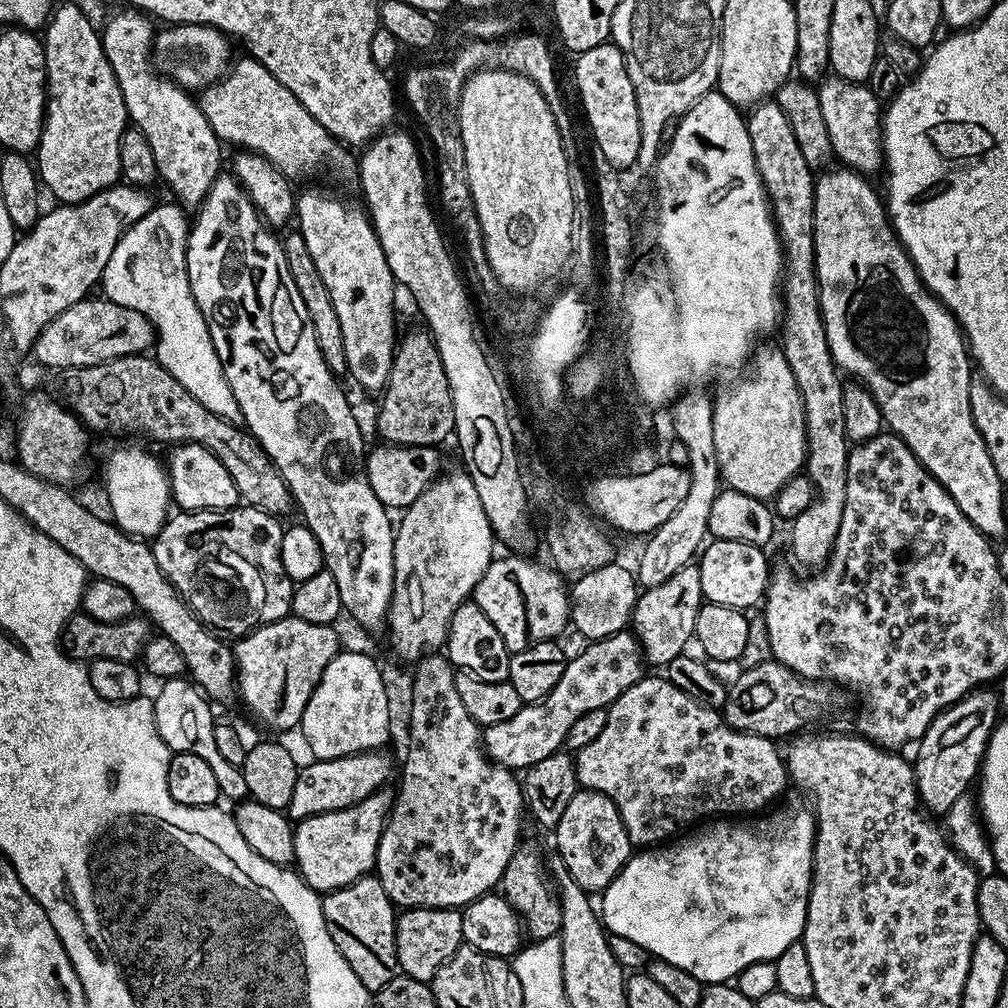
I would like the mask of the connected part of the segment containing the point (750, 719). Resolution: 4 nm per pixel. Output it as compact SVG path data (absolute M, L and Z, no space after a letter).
M777 660L762 662L760 666L743 669L739 674L741 676L736 681L728 684L728 697L722 709L724 721L739 732L769 738L791 737L826 719L836 708L837 689L831 683L806 680Z

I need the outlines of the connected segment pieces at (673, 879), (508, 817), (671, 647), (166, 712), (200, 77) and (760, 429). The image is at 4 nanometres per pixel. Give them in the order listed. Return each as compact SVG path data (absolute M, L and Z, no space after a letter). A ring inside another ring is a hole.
M807 807L805 808L800 808L797 812L792 808L784 808L781 812L769 811L755 818L716 818L711 822L701 823L699 827L692 830L697 832L689 831L687 833L689 836L680 845L676 845L676 842L668 842L663 846L652 846L647 850L637 851L626 862L623 870L616 875L614 882L610 882L610 886L602 893L604 901L599 901L598 912L605 929L611 935L621 935L622 938L638 943L655 959L665 960L694 974L694 978L698 978L705 985L731 981L742 970L746 970L746 966L759 960L774 962L778 954L786 950L786 946L797 943L804 935L806 910L812 885L812 862L816 851L816 817Z
M425 654L415 661L414 668L416 668L416 673L412 676L412 705L408 708L408 736L412 739L412 749L404 756L404 773L400 776L400 789L395 789L392 813L388 816L386 826L382 830L382 838L378 842L374 874L382 882L393 905L399 906L401 909L454 908L460 910L480 896L491 893L499 885L500 879L504 877L506 862L510 862L510 858L516 853L516 849L521 843L520 815L525 815L526 812L525 792L513 769L504 768L488 759L488 755L482 747L481 725L476 724L474 718L470 718L466 706L462 706L462 698L458 698L457 669L453 668L452 663L448 661L447 655Z
M696 566L678 570L673 576L666 578L666 582L645 587L637 595L630 628L638 639L643 657L649 665L666 666L671 660L682 655L688 643L693 643L698 610L703 600L700 569Z
M188 678L165 680L159 685L160 693L154 696L152 709L156 719L156 733L166 742L173 752L189 752L198 754L198 758L206 761L206 766L214 770L214 778L218 778L221 797L229 796L232 802L239 802L248 796L248 787L243 771L237 765L226 762L214 743L214 726L217 721L212 717L213 705L209 703L203 692Z
M174 24L164 26L152 41L152 59L155 67L168 79L185 90L203 90L223 77L233 59L229 37L205 24Z
M757 347L750 357L751 368L752 373L745 380L738 381L733 388L715 397L712 406L714 450L720 467L720 479L727 487L768 502L791 476L797 475L805 467L808 439L804 425L804 403L784 357L783 347Z

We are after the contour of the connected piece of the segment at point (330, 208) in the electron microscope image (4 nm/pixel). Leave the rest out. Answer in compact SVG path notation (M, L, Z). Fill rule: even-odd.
M312 188L296 196L294 220L300 223L298 230L302 238L306 238L314 266L318 266L318 275L326 290L330 290L330 302L334 302L342 326L347 375L352 375L366 391L379 393L388 383L398 343L398 331L392 321L398 285L371 219L361 209L360 212L354 205Z

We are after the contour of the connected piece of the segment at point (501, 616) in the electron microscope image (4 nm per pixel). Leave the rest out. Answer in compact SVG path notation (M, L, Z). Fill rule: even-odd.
M504 554L501 558L493 559L492 564L489 568L484 571L482 578L478 578L478 586L472 592L470 597L471 603L474 603L478 606L478 610L482 610L482 614L486 614L486 618L490 618L490 626L494 626L494 630L498 630L498 634L502 637L502 642L506 642L506 650L508 653L521 652L526 650L531 644L540 644L543 640L555 641L556 636L560 636L564 632L564 627L567 629L570 624L570 588L566 583L566 580L561 576L554 567L549 566L548 564L535 564L534 561L528 560L532 558L525 558L520 554Z

